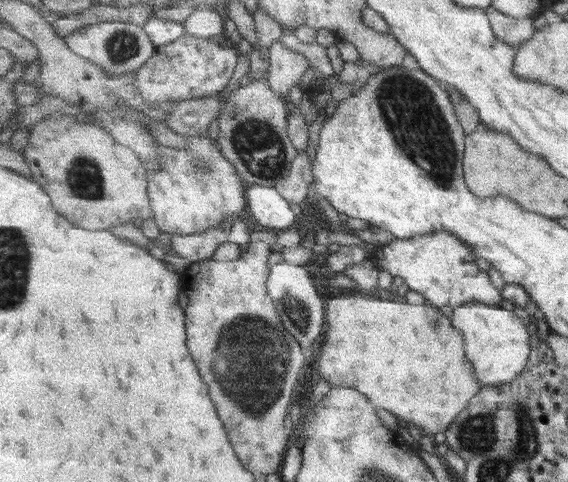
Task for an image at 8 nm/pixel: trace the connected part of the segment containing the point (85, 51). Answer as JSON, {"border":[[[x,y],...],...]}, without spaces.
{"border":[[[104,22],[70,28],[64,39],[72,51],[88,62],[94,63],[106,76],[112,78],[129,72],[138,73],[156,51],[156,45],[151,41],[144,27],[132,23]]]}

